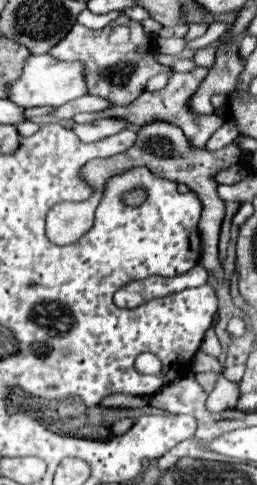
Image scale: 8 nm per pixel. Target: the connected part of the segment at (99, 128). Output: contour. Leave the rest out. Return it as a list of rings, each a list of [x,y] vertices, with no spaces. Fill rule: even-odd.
[[[102,118],[102,120],[90,122],[90,124],[74,124],[72,130],[82,142],[94,142],[94,140],[100,140],[100,138],[106,138],[106,136],[112,136],[112,134],[124,130],[124,126],[126,126],[126,122],[122,122],[122,120]]]

